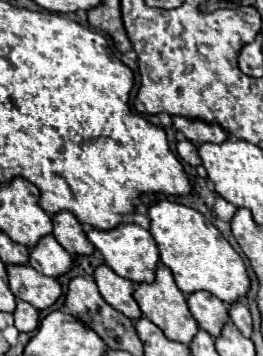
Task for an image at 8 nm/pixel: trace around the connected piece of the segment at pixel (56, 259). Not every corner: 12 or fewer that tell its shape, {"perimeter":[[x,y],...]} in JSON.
{"perimeter":[[47,234],[29,248],[29,266],[57,278],[73,266],[69,252]]}

